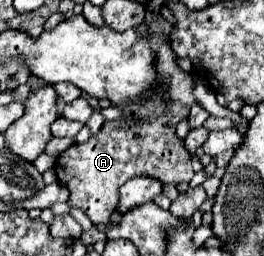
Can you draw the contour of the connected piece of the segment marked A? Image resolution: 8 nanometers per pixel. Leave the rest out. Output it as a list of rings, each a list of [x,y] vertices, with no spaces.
[[[144,24],[138,26],[138,32],[148,36],[152,50],[158,54],[158,70],[170,82],[170,90],[168,90],[170,110],[164,114],[162,106],[156,100],[146,102],[144,106],[128,104],[122,108],[124,116],[120,120],[104,122],[102,130],[94,134],[90,140],[82,144],[74,144],[68,150],[64,150],[56,158],[56,166],[54,166],[58,180],[70,190],[68,204],[72,208],[80,208],[94,222],[94,226],[110,222],[112,212],[118,208],[118,194],[120,194],[118,190],[126,180],[138,178],[138,176],[150,176],[160,180],[162,184],[178,186],[180,182],[190,182],[194,176],[190,154],[184,142],[174,132],[176,124],[188,116],[190,106],[194,104],[192,74],[186,74],[184,70],[178,68],[176,56],[164,38],[160,36],[152,38]]]

